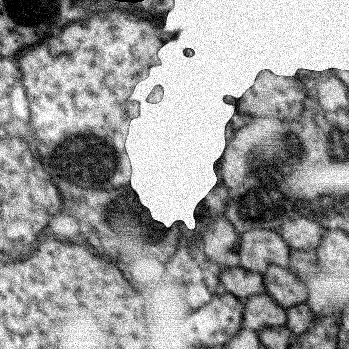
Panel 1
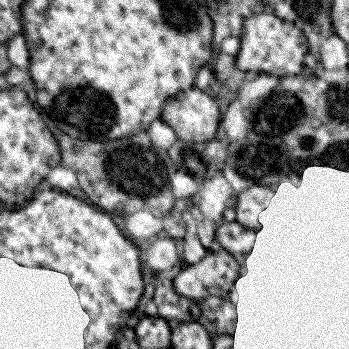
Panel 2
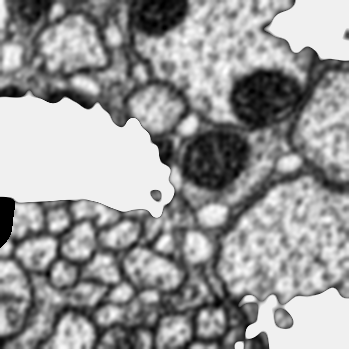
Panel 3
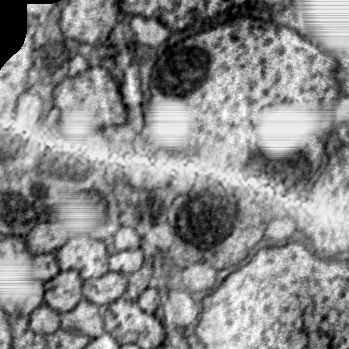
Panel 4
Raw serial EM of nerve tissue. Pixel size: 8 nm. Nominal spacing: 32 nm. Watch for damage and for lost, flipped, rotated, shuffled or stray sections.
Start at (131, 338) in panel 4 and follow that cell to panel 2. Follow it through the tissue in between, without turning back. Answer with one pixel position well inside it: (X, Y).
(214, 276)

